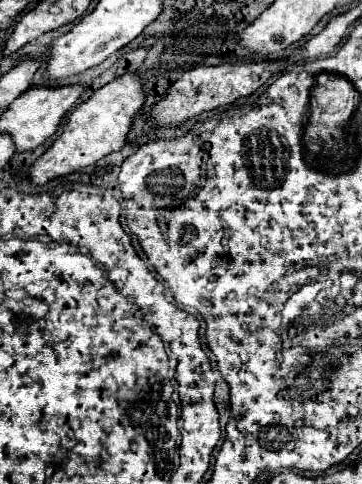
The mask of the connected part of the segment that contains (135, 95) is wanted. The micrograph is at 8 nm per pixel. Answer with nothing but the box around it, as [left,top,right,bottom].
[27,73,145,185]

